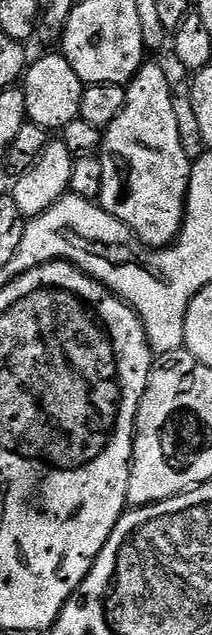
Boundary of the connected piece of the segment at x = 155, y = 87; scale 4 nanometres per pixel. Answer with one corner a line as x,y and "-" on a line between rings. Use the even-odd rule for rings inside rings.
147,61
126,86
124,112
120,112
120,116
116,116
116,120
112,120
112,124
106,127
100,147
104,168
104,188
100,199
102,209
124,223
145,246
151,248
172,246
178,233
182,231
182,222
186,218
186,193
190,190
192,160
184,152
184,144
180,144
174,91
175,87
170,86
165,68

